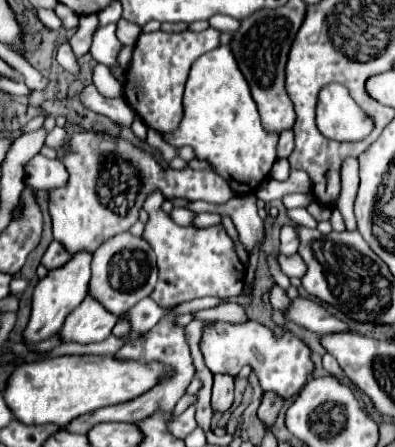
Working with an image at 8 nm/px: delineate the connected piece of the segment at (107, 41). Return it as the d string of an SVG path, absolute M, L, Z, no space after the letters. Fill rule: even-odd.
M115 24L103 26L93 34L91 54L117 54L119 48L121 48L121 44L115 38Z

